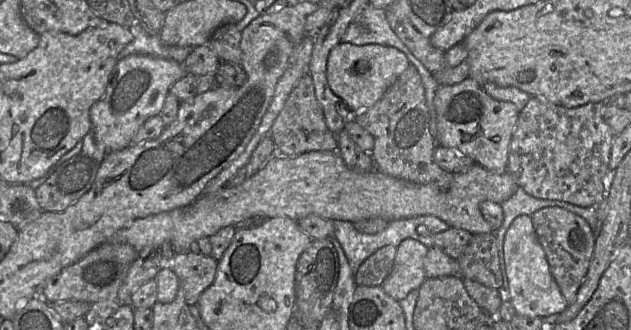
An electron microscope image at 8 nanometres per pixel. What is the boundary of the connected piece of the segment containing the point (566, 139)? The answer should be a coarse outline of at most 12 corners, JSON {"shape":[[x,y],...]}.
{"shape":[[531,96],[507,172],[536,198],[607,195],[605,102]]}

